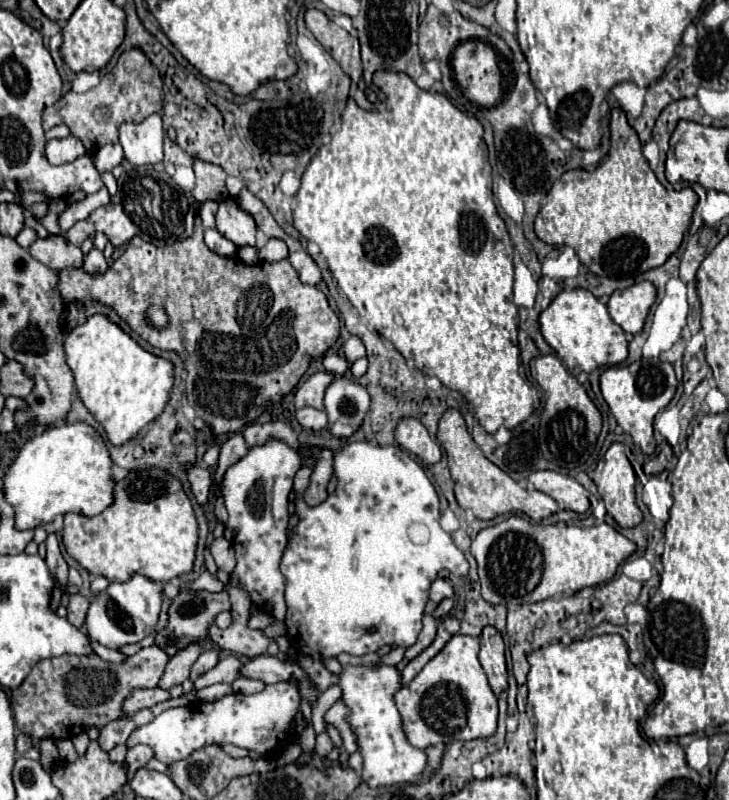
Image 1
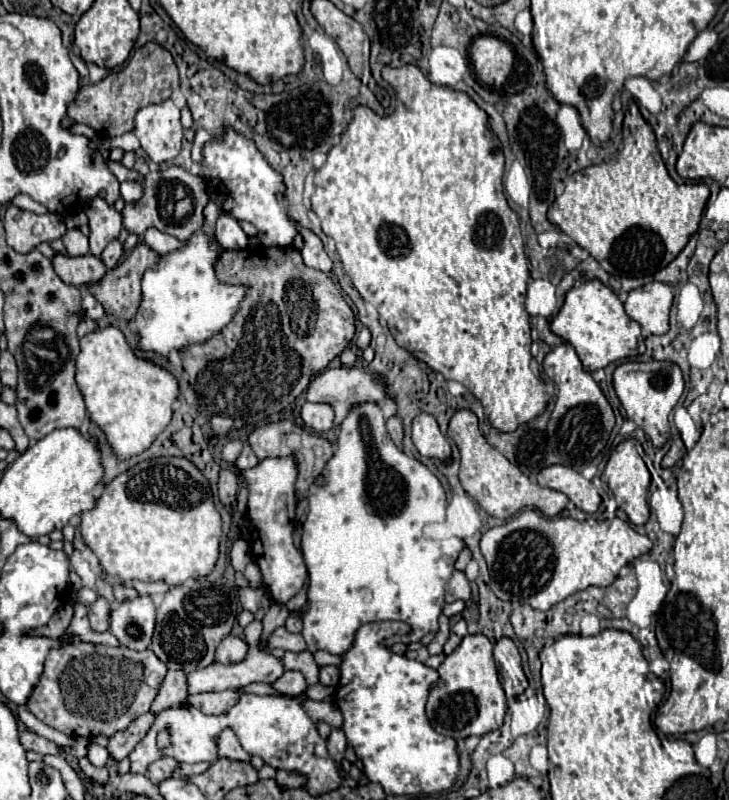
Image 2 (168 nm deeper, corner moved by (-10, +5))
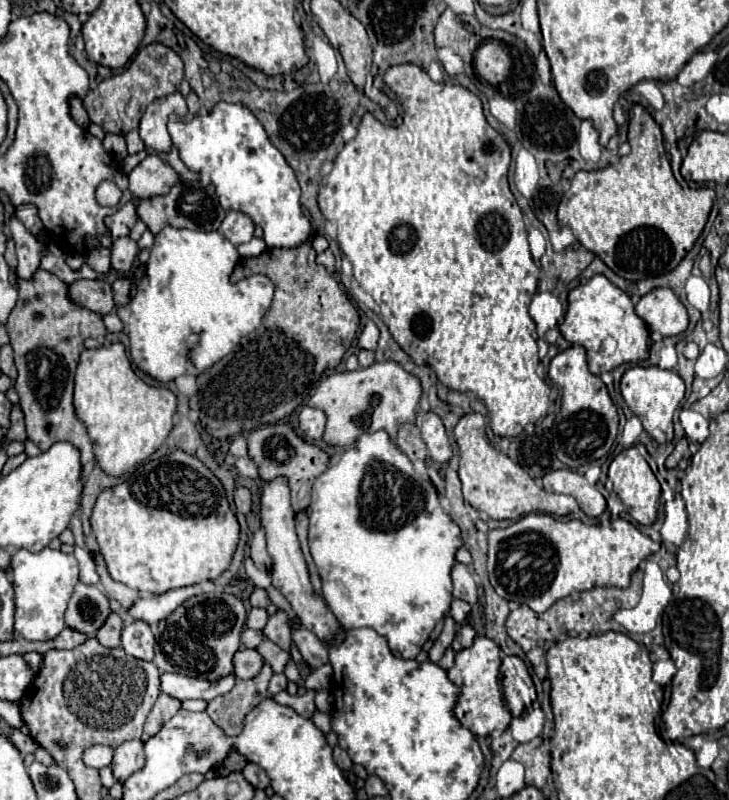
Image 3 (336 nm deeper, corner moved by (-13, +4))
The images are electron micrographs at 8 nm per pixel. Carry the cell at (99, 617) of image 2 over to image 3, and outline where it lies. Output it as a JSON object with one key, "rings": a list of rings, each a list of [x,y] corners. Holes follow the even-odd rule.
{"rings":[[[111,611],[109,617],[105,619],[105,623],[101,625],[101,629],[95,633],[95,639],[105,647],[119,647],[121,645],[121,627],[123,627],[121,617],[115,611]]]}

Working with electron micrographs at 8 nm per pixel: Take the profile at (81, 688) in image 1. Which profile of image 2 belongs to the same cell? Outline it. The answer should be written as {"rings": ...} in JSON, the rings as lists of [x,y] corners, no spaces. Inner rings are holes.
{"rings":[[[72,642],[66,644],[58,650],[50,650],[48,658],[46,658],[46,666],[44,672],[36,684],[36,688],[30,694],[30,712],[42,720],[46,726],[60,730],[68,736],[114,736],[118,730],[126,730],[126,726],[130,722],[134,722],[134,718],[146,714],[150,710],[152,700],[156,698],[160,684],[166,676],[166,666],[156,658],[156,654],[152,650],[130,650],[124,646],[118,648],[110,648],[104,644],[86,644],[86,642]],[[130,660],[138,666],[142,666],[142,670],[130,670]]]}

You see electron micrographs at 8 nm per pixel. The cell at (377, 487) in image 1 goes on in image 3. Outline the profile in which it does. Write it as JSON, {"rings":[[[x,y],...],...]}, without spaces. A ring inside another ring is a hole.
{"rings":[[[385,431],[359,435],[357,441],[349,449],[343,451],[341,459],[335,465],[331,465],[325,473],[321,473],[315,479],[315,483],[313,483],[311,505],[309,505],[309,549],[311,549],[313,561],[317,565],[317,571],[321,575],[323,597],[325,597],[329,609],[333,611],[333,615],[337,617],[339,625],[345,631],[359,629],[359,627],[373,627],[379,635],[385,635],[389,639],[389,647],[393,647],[393,651],[401,653],[403,659],[415,659],[417,657],[417,653],[421,651],[423,643],[429,639],[431,631],[435,629],[435,625],[449,611],[449,605],[453,601],[453,597],[451,597],[451,589],[453,589],[453,585],[451,585],[451,569],[455,565],[455,553],[459,551],[461,545],[463,545],[461,529],[451,519],[451,515],[441,507],[441,501],[439,501],[439,495],[437,495],[433,483],[425,481],[413,469],[413,463],[409,461],[409,457],[391,441],[391,437]]]}

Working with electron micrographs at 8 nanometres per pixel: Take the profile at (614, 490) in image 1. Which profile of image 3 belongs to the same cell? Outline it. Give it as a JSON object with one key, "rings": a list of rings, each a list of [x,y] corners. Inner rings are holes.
{"rings":[[[635,447],[623,449],[609,465],[607,478],[610,479],[610,484],[615,493],[619,495],[619,499],[629,507],[629,515],[641,523],[641,525],[653,525],[657,519],[657,499],[661,493],[661,485],[657,481],[657,477],[653,475],[649,463],[641,457],[641,453]]]}

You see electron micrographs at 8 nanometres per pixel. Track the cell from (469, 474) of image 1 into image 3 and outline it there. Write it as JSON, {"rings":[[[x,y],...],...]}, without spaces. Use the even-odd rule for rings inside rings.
{"rings":[[[469,413],[459,419],[453,429],[455,441],[459,445],[459,479],[463,483],[463,497],[465,501],[475,507],[477,511],[485,511],[491,519],[519,519],[527,513],[545,511],[549,515],[569,515],[577,501],[569,495],[549,493],[543,487],[535,485],[535,481],[523,471],[517,463],[513,463],[507,455],[493,449],[487,433],[485,433],[485,419],[479,413]]]}

